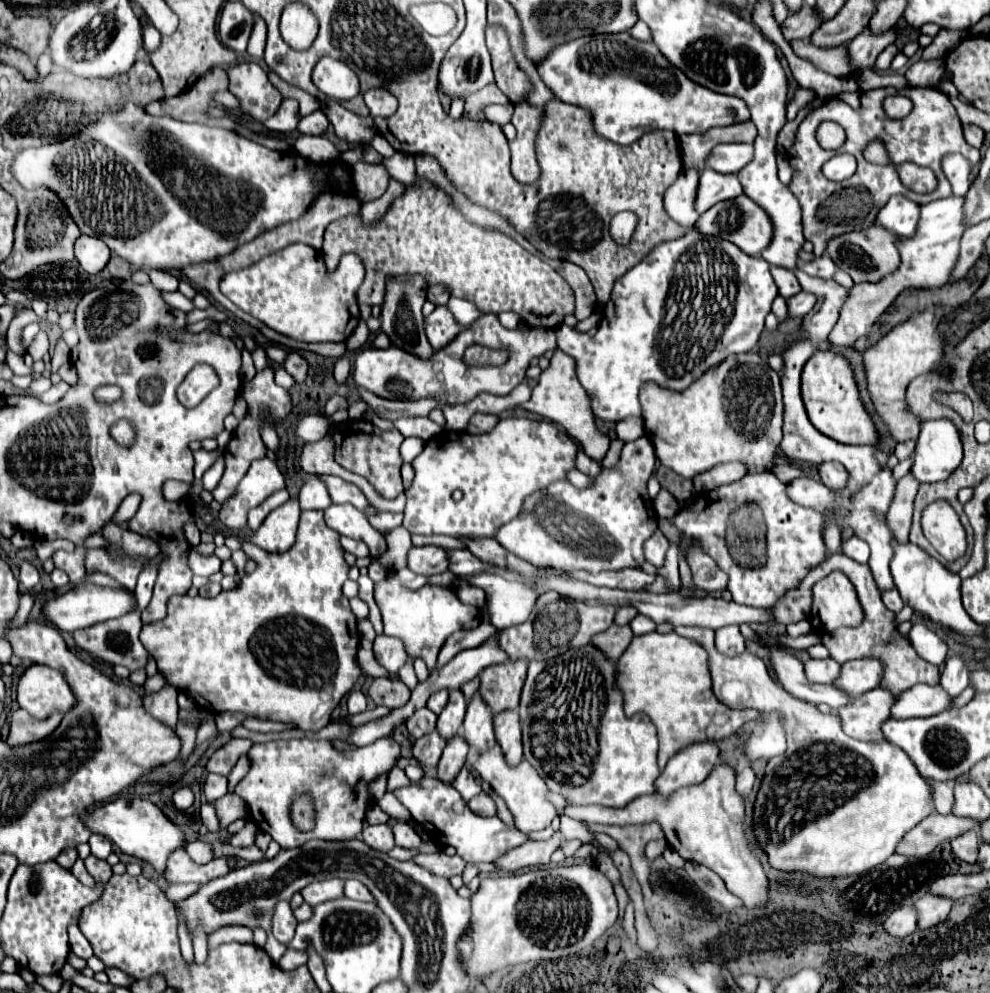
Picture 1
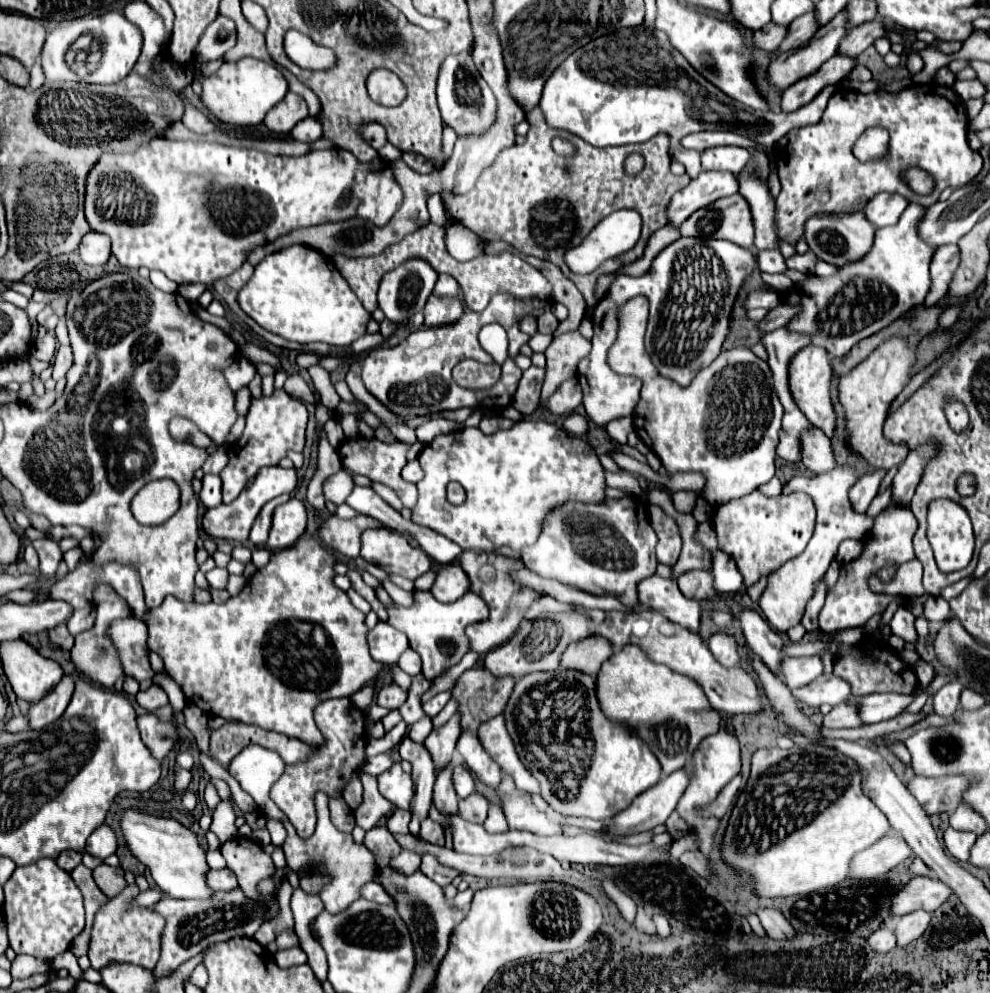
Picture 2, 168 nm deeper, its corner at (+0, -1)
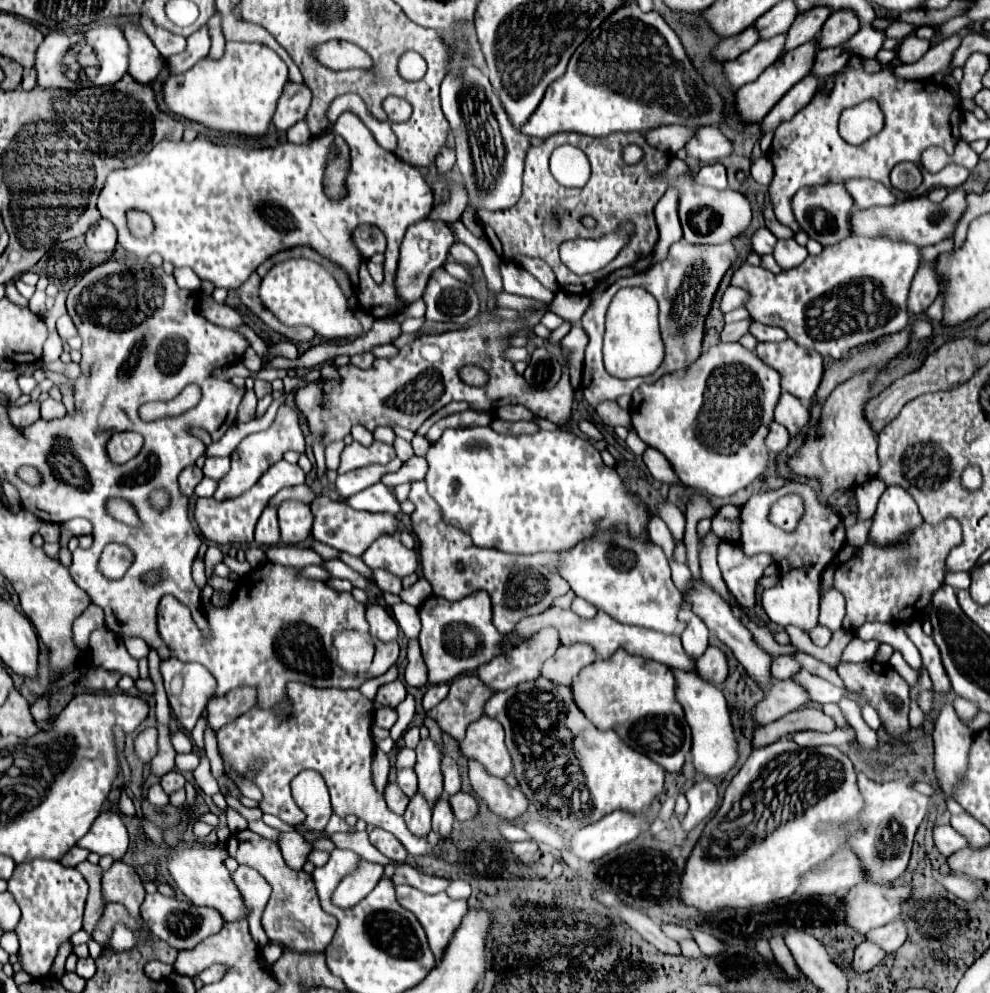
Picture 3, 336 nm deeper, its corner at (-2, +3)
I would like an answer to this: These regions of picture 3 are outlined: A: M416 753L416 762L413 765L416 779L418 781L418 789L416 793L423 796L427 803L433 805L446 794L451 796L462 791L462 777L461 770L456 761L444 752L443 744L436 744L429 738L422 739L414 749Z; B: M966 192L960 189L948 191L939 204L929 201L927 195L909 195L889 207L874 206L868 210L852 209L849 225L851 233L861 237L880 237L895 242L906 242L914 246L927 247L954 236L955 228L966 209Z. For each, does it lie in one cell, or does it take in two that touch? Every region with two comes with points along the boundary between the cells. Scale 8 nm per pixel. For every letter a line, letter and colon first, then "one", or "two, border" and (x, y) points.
A: two, border (444, 753), (439, 757), (439, 763), (442, 773), (442, 788), (445, 793)
B: one

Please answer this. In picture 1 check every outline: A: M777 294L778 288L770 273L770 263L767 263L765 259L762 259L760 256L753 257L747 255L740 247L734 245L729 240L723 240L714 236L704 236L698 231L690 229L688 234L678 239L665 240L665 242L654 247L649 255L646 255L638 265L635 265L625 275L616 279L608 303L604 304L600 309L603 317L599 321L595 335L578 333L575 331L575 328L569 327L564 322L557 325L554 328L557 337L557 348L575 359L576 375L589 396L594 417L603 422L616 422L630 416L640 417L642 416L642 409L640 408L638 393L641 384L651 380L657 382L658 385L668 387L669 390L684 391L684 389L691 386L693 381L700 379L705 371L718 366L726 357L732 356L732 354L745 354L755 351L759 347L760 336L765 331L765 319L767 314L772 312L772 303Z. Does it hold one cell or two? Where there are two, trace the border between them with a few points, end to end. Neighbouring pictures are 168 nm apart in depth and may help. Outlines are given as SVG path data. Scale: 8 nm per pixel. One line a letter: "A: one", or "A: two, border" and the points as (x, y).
A: one

